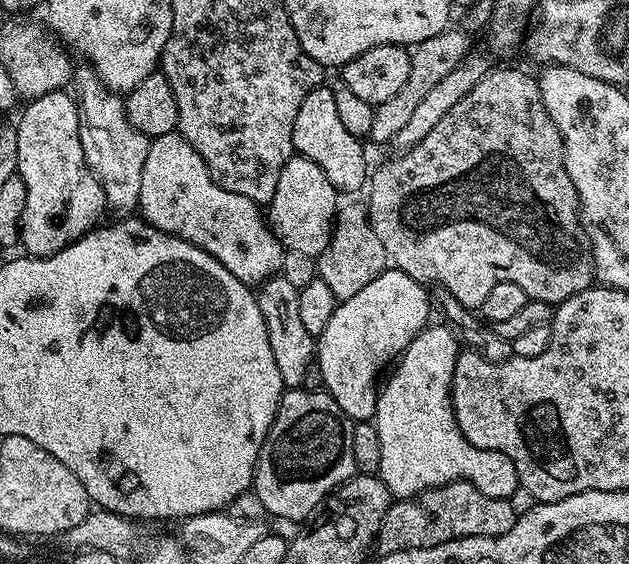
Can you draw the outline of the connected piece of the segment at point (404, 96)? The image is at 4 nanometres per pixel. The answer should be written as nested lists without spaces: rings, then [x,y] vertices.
[[[447,29],[436,33],[436,37],[428,37],[428,41],[417,44],[410,51],[408,81],[404,81],[404,89],[400,89],[400,93],[396,93],[396,97],[388,97],[388,101],[375,106],[372,127],[368,136],[369,142],[387,143],[387,145],[393,142],[396,133],[400,133],[400,129],[404,129],[404,125],[408,125],[413,111],[419,107],[424,96],[440,80],[448,77],[448,73],[452,73],[452,69],[456,69],[456,65],[460,65],[460,61],[464,61],[466,56],[471,54],[470,39],[471,36],[461,29]]]

